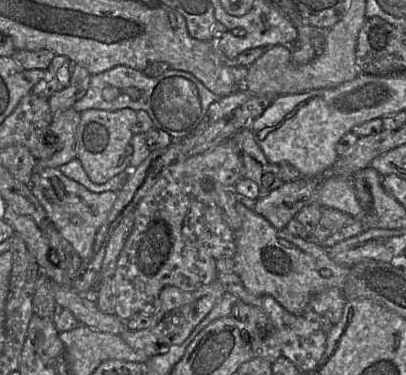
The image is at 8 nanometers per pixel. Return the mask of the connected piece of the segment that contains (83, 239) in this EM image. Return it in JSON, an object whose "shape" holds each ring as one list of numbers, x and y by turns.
{"shape":[[47,168,40,173,33,173,29,186,53,226,73,246,82,260,89,259,93,252,95,236,107,219,118,192,91,192,65,176,59,168]]}

